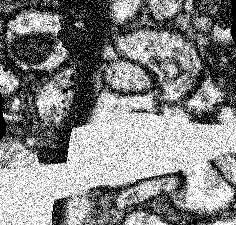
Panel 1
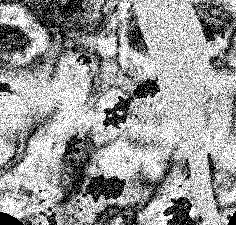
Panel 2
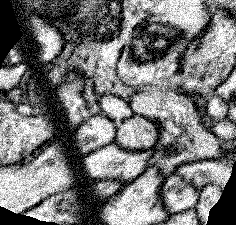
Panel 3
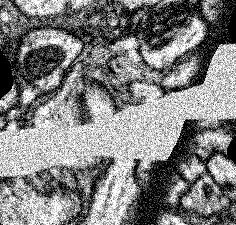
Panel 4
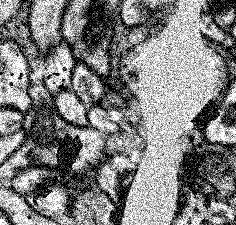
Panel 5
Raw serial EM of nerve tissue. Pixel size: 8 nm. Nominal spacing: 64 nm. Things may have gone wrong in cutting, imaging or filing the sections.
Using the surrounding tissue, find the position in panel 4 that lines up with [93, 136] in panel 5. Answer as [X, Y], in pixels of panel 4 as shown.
[167, 87]

